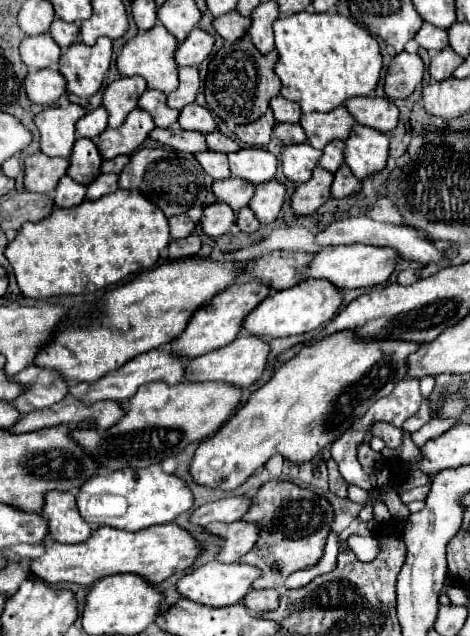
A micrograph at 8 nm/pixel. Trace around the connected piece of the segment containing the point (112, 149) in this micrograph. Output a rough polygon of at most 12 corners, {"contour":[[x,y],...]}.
{"contour":[[134,108],[120,128],[98,136],[106,160],[142,146],[152,116]]}

